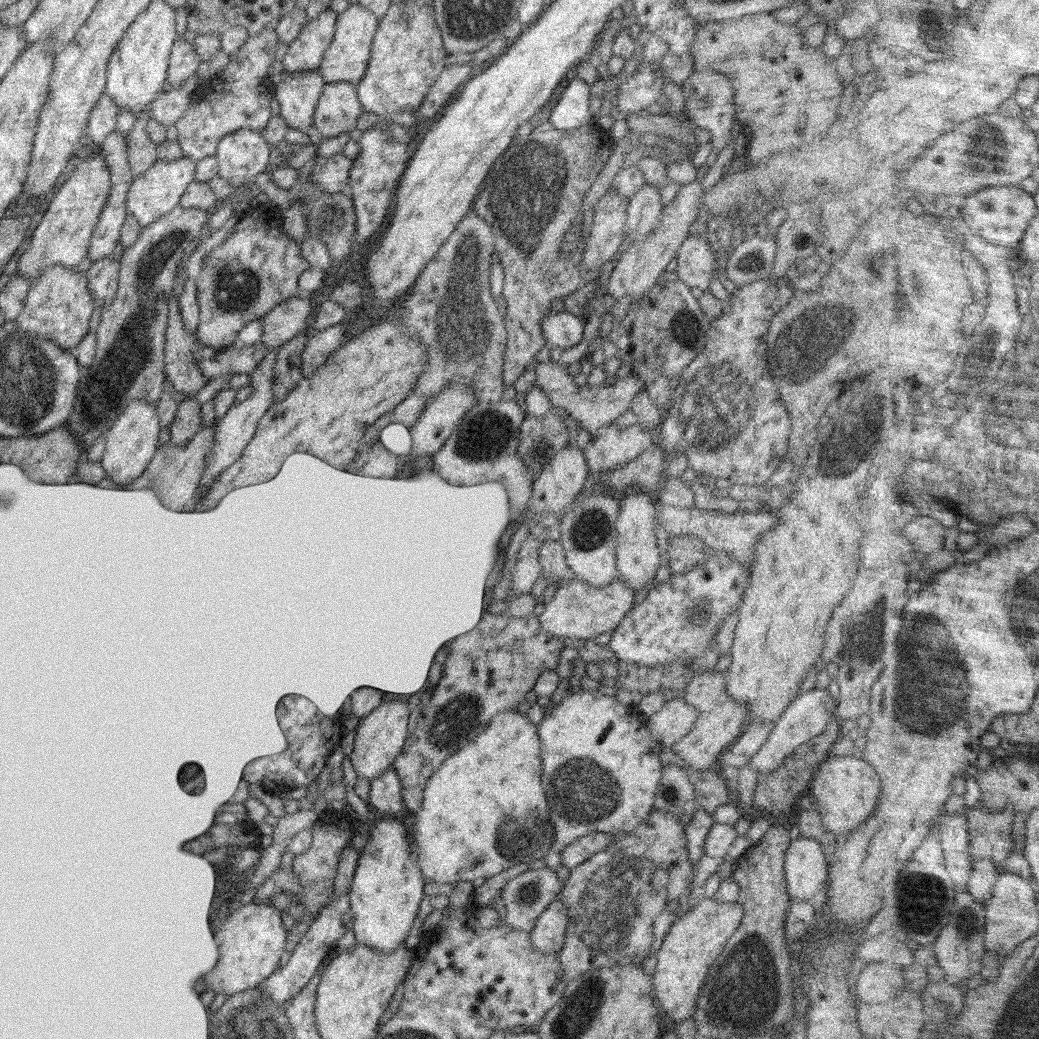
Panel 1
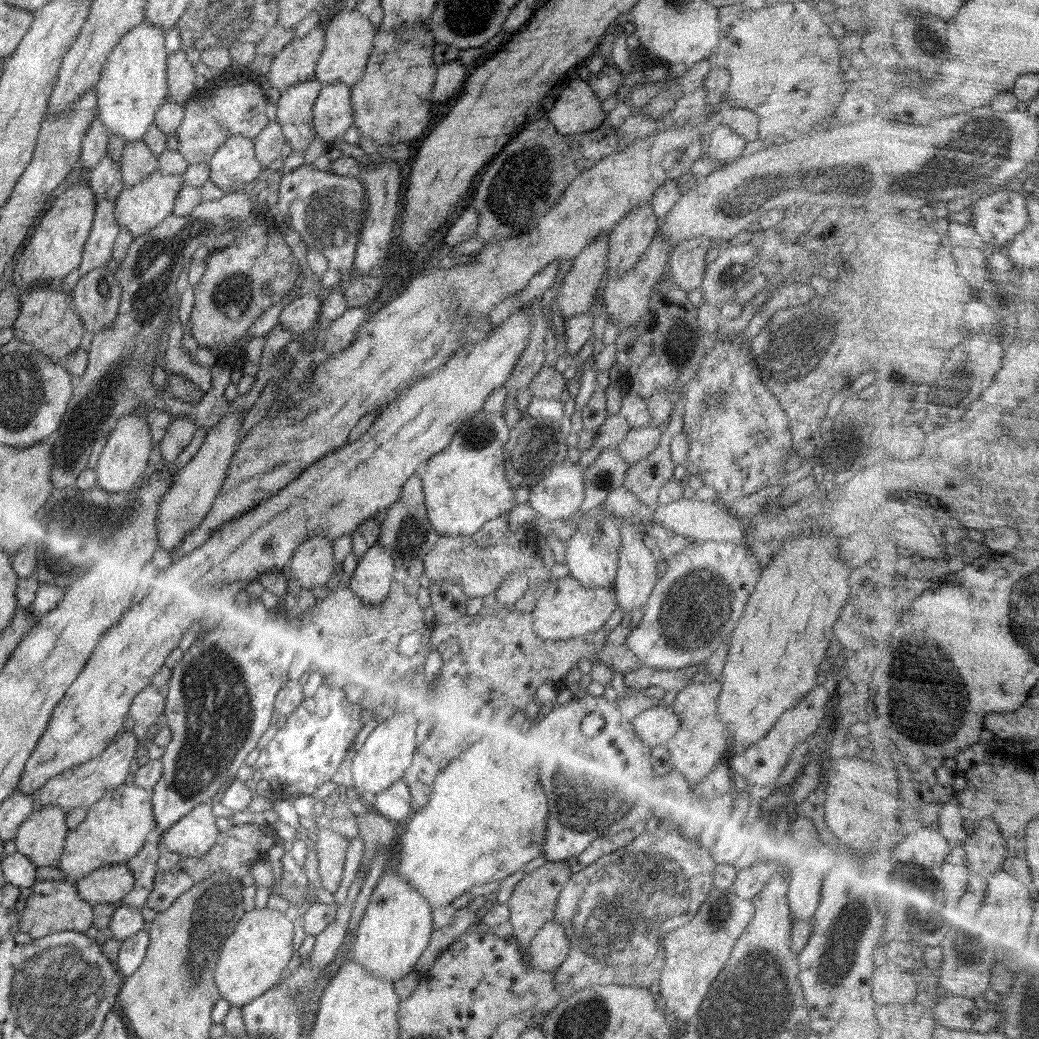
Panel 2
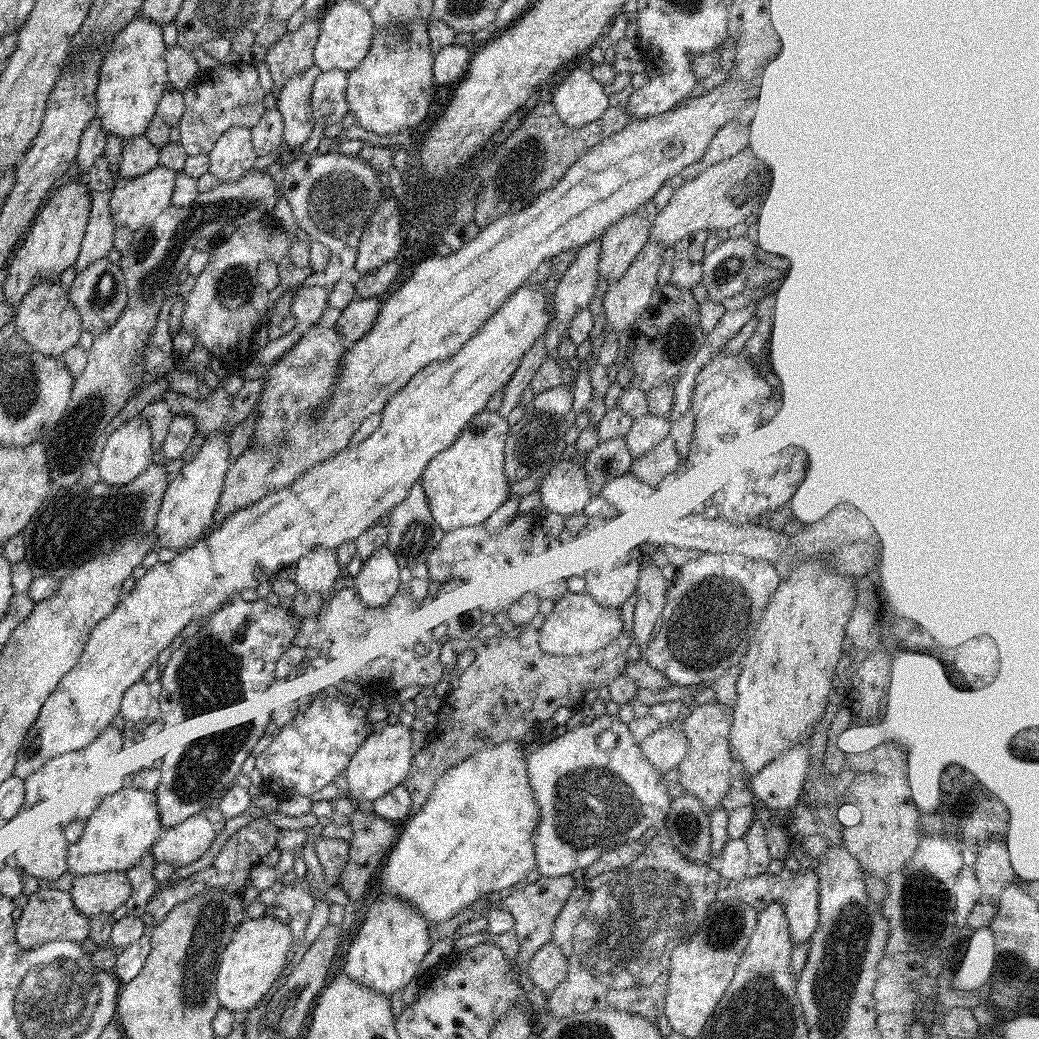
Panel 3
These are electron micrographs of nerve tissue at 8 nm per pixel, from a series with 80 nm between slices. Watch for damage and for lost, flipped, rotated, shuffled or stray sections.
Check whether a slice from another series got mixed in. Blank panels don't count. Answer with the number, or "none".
none

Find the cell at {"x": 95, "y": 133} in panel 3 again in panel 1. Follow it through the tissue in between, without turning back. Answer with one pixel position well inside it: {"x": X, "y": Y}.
{"x": 104, "y": 116}

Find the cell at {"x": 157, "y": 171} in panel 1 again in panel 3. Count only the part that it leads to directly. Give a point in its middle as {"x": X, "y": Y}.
{"x": 135, "y": 201}

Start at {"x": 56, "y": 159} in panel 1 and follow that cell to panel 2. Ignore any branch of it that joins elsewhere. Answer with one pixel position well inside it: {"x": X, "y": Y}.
{"x": 122, "y": 3}

